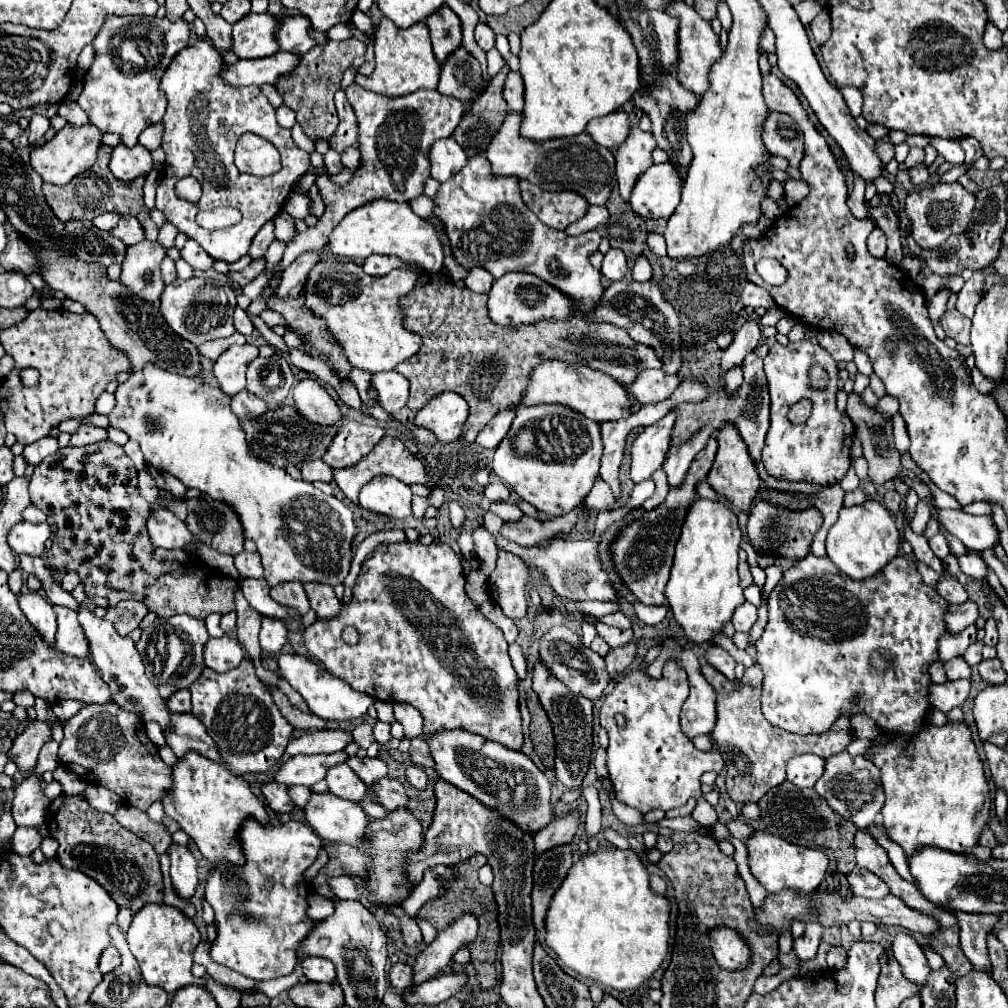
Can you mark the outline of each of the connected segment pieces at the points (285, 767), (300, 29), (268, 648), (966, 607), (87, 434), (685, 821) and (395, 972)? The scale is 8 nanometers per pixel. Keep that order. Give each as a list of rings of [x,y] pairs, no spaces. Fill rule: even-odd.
[[[344,752],[318,754],[318,756],[292,756],[278,768],[278,772],[274,774],[274,780],[286,786],[294,786],[294,784],[312,786],[326,776],[328,768],[344,760],[346,760]]]
[[[278,16],[278,44],[280,50],[306,54],[312,46],[316,46],[314,38],[308,34],[310,20],[306,16]]]
[[[264,616],[260,630],[260,648],[266,654],[276,654],[286,644],[286,624],[282,620],[274,620]]]
[[[968,600],[968,602],[960,604],[960,606],[950,606],[948,608],[946,626],[954,634],[954,632],[960,632],[966,626],[974,624],[976,618],[978,618],[978,604],[974,600]]]
[[[82,424],[74,434],[72,434],[72,440],[70,440],[70,446],[88,446],[88,444],[94,444],[94,442],[100,442],[108,438],[106,430],[104,428],[96,428],[96,426],[90,426],[90,424]]]
[[[678,816],[678,818],[664,818],[658,822],[664,828],[670,828],[674,832],[690,832],[690,830],[702,830],[702,826],[698,822],[694,822],[690,816]]]
[[[396,962],[390,972],[388,972],[388,978],[390,978],[390,984],[398,990],[406,990],[412,980],[414,980],[414,972],[412,972],[412,966],[410,964],[404,964],[404,962]]]

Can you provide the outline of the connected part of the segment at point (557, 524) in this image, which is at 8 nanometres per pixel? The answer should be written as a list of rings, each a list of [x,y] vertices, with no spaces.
[[[582,504],[576,506],[570,514],[564,514],[560,518],[554,518],[554,520],[542,522],[542,520],[524,516],[518,522],[504,522],[500,536],[510,540],[510,542],[522,544],[522,546],[536,546],[544,540],[554,540],[558,536],[570,534],[580,518],[580,512],[582,512]]]

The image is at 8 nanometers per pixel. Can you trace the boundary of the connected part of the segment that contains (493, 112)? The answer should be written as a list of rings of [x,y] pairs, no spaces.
[[[504,64],[502,70],[490,80],[486,90],[474,100],[466,116],[460,120],[454,138],[464,148],[468,156],[478,156],[486,152],[486,146],[490,144],[490,138],[498,132],[498,126],[502,126],[506,112],[506,100],[502,98],[502,88],[506,74],[510,72],[510,66]]]

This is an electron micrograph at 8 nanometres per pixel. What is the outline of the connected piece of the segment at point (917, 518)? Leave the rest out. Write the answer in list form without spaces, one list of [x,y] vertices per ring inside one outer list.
[[[934,496],[924,498],[924,500],[918,500],[916,514],[914,514],[912,522],[910,522],[910,526],[912,526],[912,530],[914,530],[916,534],[924,534],[924,526],[926,526],[926,522],[930,520],[930,510],[932,510],[932,506],[934,506]]]

